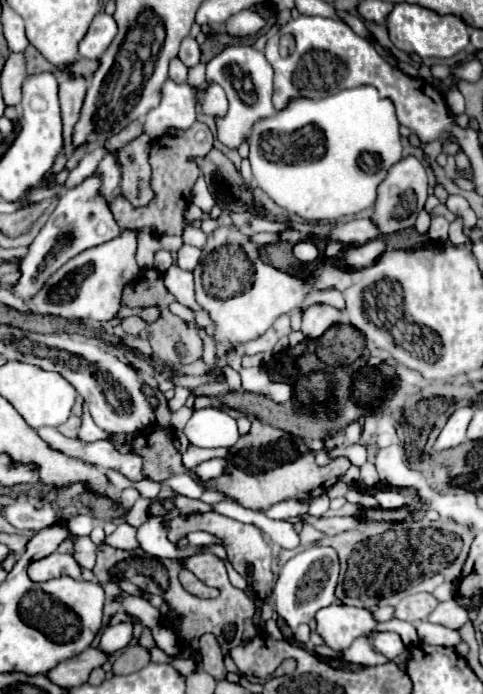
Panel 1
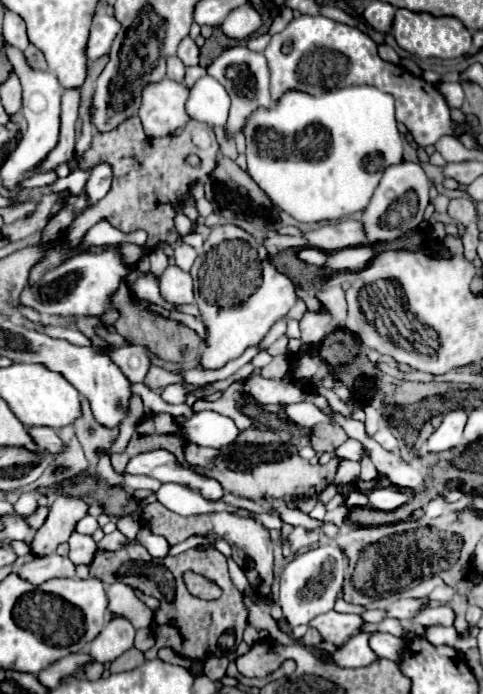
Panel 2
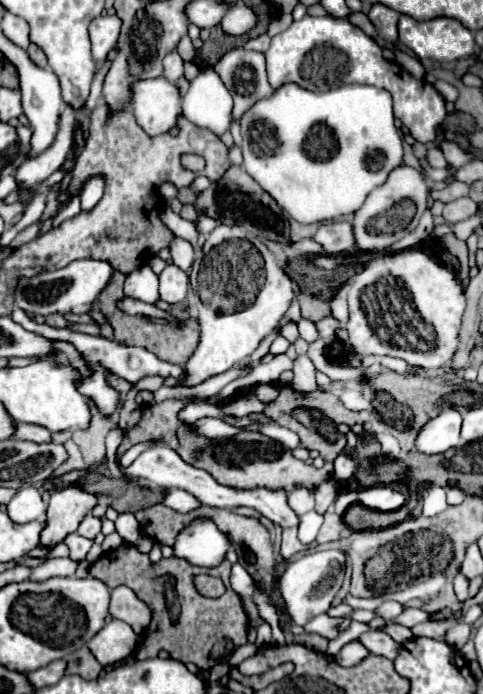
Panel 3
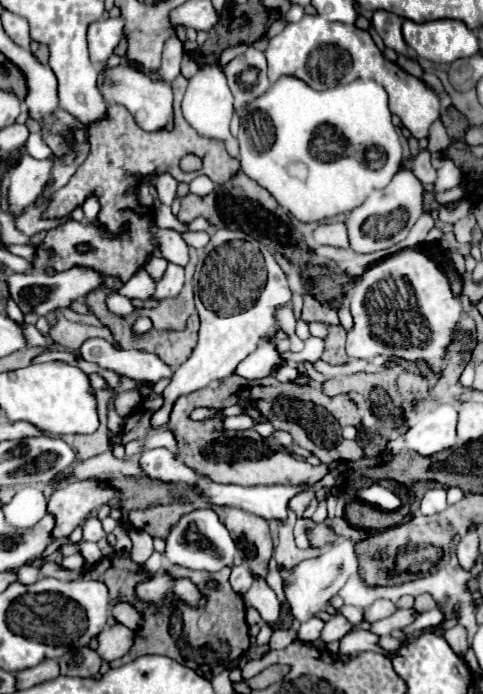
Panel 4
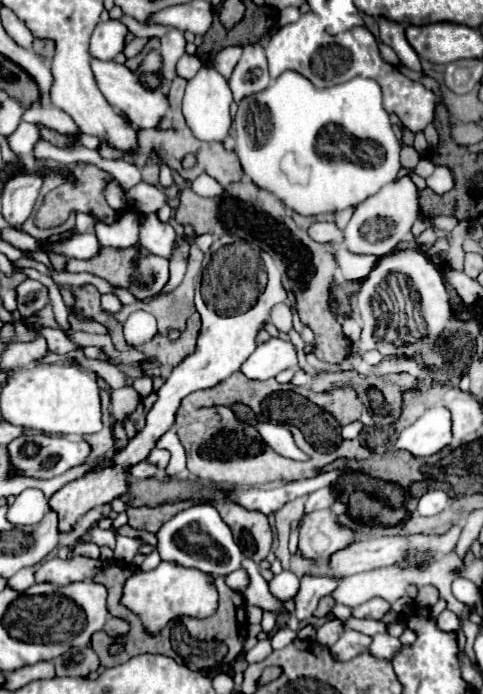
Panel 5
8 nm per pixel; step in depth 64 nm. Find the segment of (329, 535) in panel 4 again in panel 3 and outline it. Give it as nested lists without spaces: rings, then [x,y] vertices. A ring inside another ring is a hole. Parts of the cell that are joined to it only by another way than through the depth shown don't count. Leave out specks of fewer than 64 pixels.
[[[328,480],[328,482],[322,482],[316,490],[316,512],[318,514],[324,514],[326,512],[326,508],[330,506],[330,502],[334,500],[334,496],[336,496],[336,482],[334,480]]]

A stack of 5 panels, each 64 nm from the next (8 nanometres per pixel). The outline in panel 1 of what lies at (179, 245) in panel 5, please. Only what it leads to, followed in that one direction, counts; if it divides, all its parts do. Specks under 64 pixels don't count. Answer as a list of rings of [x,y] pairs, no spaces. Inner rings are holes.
[[[172,264],[172,266],[162,274],[162,280],[164,280],[166,290],[176,298],[176,302],[188,306],[190,310],[200,310],[200,306],[196,304],[196,298],[194,298],[192,272],[186,272],[186,270],[178,268],[176,264]]]

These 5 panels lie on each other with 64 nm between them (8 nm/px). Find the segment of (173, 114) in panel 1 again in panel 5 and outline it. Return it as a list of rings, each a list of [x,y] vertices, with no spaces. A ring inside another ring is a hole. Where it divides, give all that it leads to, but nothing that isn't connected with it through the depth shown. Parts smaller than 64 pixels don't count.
[[[90,58],[90,66],[92,66],[98,88],[110,106],[124,112],[132,120],[132,124],[136,124],[138,128],[156,128],[158,126],[158,122],[168,112],[168,98],[162,92],[148,92],[148,88],[144,88],[124,64],[118,64],[112,60],[102,62],[96,58]]]

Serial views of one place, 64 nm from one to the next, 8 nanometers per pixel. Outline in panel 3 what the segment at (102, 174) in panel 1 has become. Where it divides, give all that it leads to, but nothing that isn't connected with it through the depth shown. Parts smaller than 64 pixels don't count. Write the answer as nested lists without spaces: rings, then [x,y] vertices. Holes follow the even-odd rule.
[[[102,176],[90,178],[90,180],[86,182],[86,186],[84,186],[84,190],[82,190],[82,196],[80,196],[80,200],[82,200],[82,210],[84,210],[84,212],[92,210],[92,208],[98,204],[98,200],[102,198],[102,192],[104,192],[104,178],[102,178]]]

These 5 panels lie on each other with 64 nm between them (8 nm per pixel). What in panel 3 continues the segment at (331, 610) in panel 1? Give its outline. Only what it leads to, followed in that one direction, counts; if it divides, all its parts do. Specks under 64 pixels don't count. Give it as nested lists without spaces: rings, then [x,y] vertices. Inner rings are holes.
[[[320,614],[316,618],[312,618],[306,626],[304,626],[304,632],[306,634],[320,634],[328,640],[336,638],[342,630],[346,630],[350,624],[350,618],[330,618],[326,614]]]

